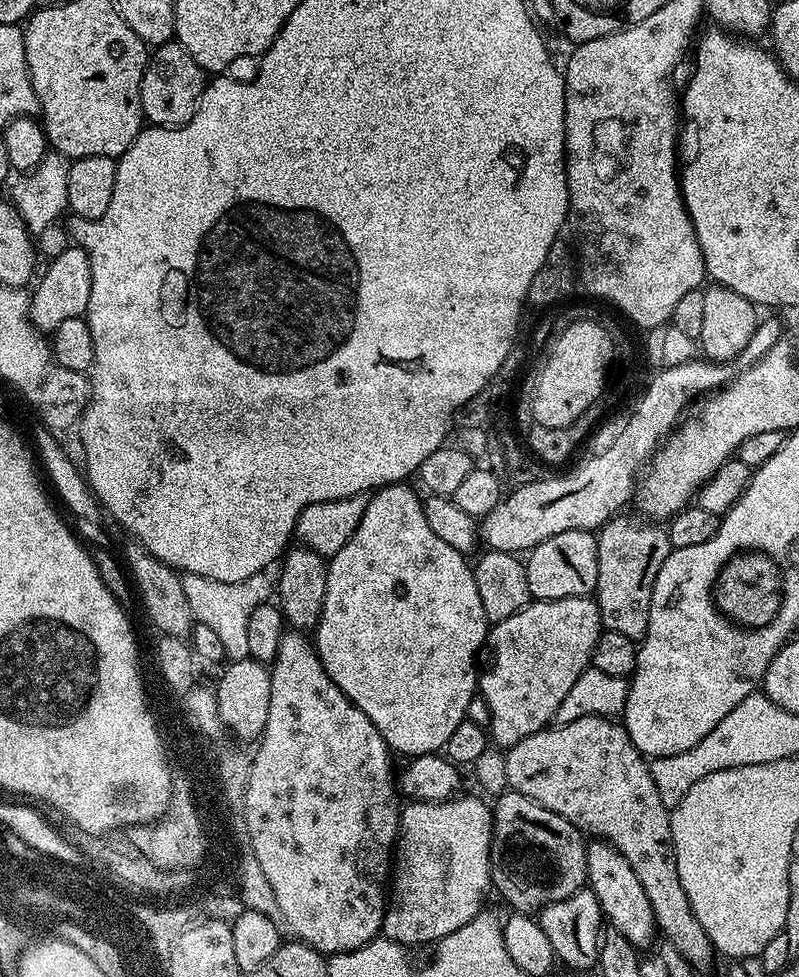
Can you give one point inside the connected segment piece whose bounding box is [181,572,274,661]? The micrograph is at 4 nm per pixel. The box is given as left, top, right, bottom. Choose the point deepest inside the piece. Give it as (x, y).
(224, 607)

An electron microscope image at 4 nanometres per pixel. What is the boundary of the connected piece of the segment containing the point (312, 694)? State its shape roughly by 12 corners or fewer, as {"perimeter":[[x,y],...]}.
{"perimeter":[[285,630],[243,831],[315,952],[381,935],[393,753]]}

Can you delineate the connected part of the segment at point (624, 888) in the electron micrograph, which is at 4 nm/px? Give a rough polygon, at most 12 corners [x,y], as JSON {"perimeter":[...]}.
{"perimeter":[[607,840],[586,850],[587,885],[636,949],[658,929],[630,862]]}

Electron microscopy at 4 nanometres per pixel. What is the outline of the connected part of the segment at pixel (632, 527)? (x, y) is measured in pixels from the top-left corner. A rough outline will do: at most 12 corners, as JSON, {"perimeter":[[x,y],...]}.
{"perimeter":[[659,523],[599,529],[594,599],[607,631],[643,640],[662,562]]}

